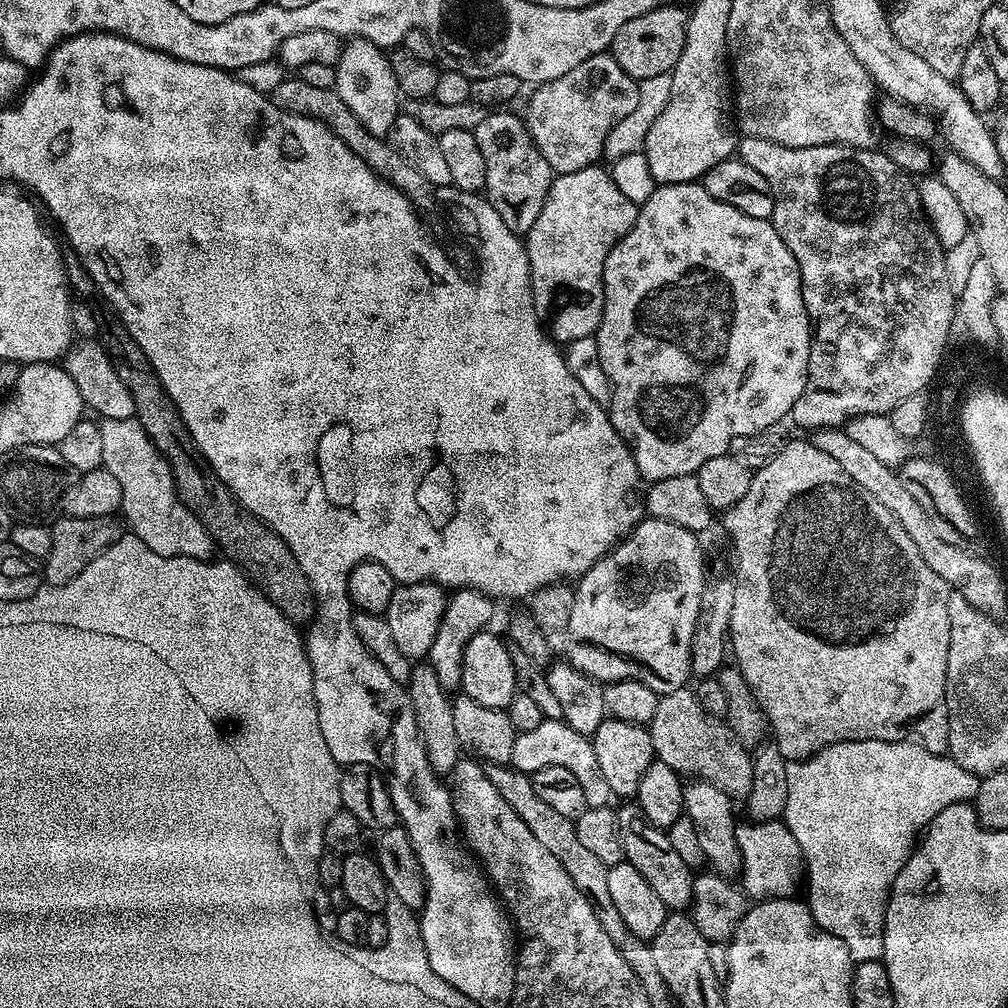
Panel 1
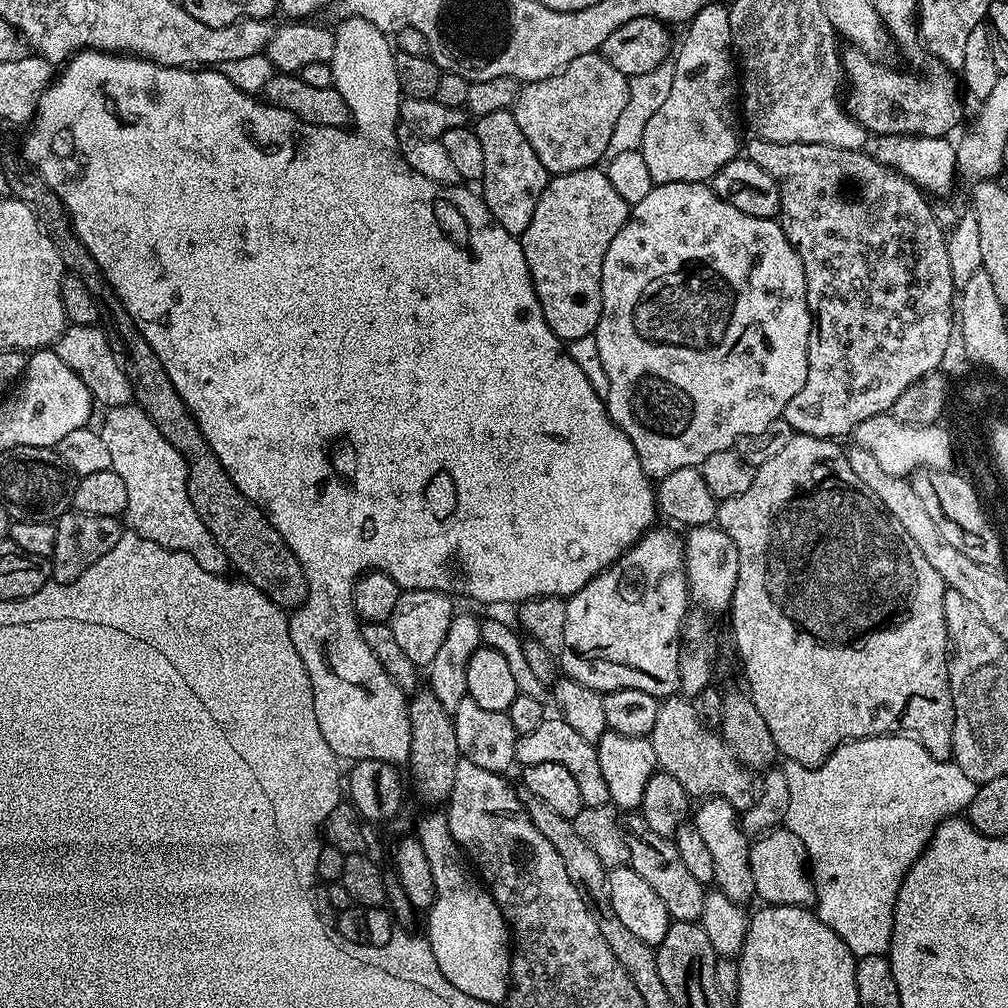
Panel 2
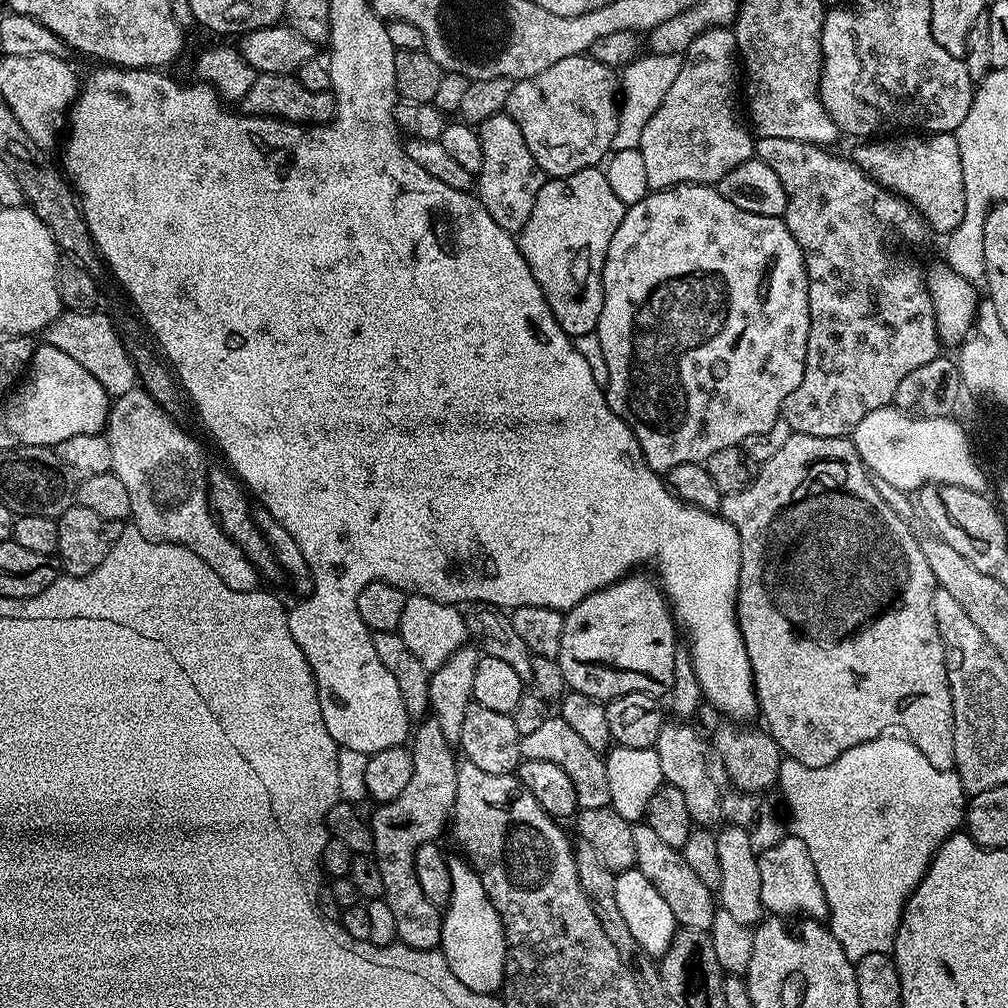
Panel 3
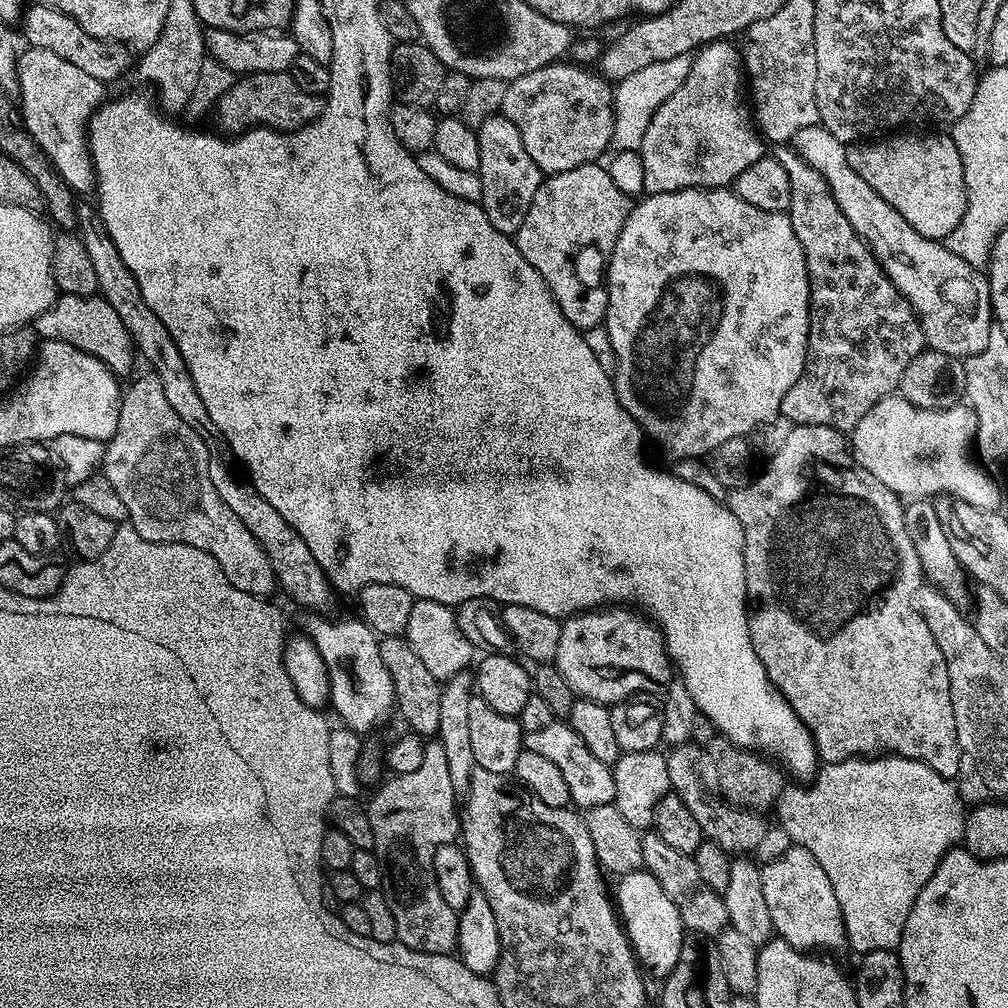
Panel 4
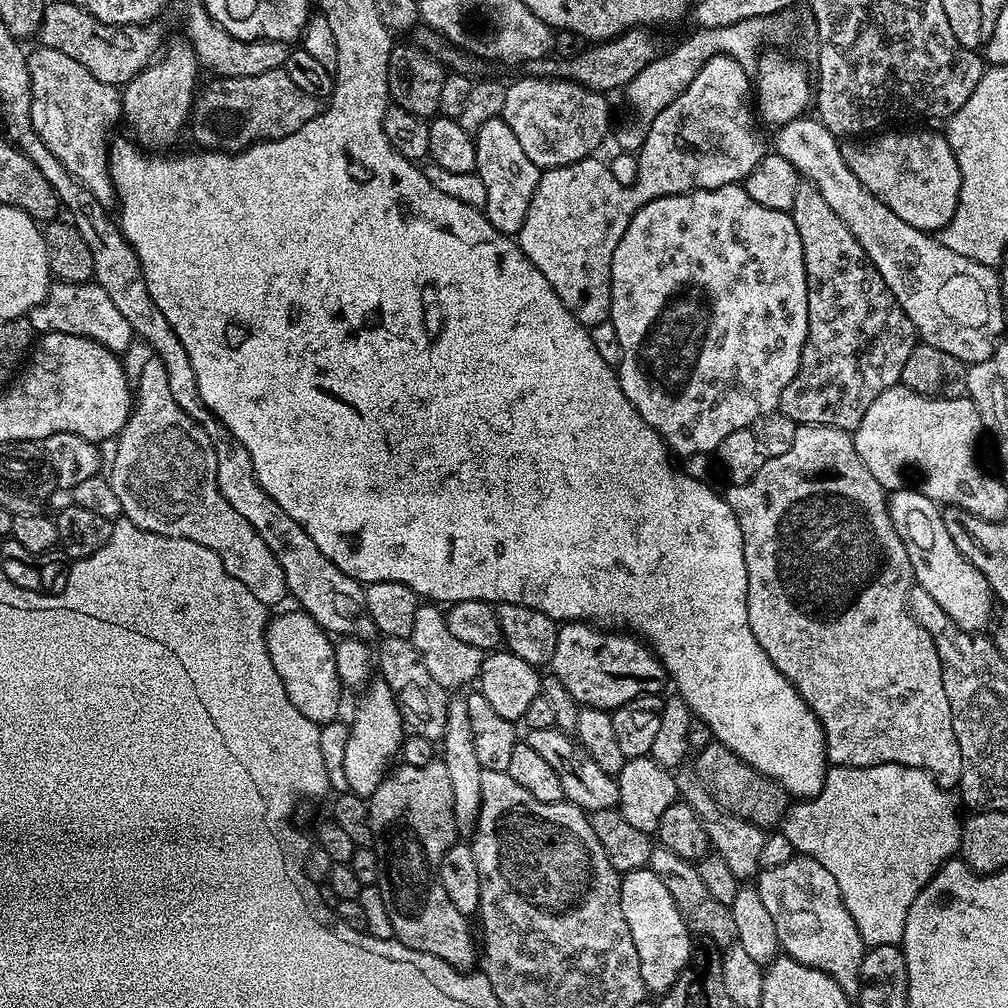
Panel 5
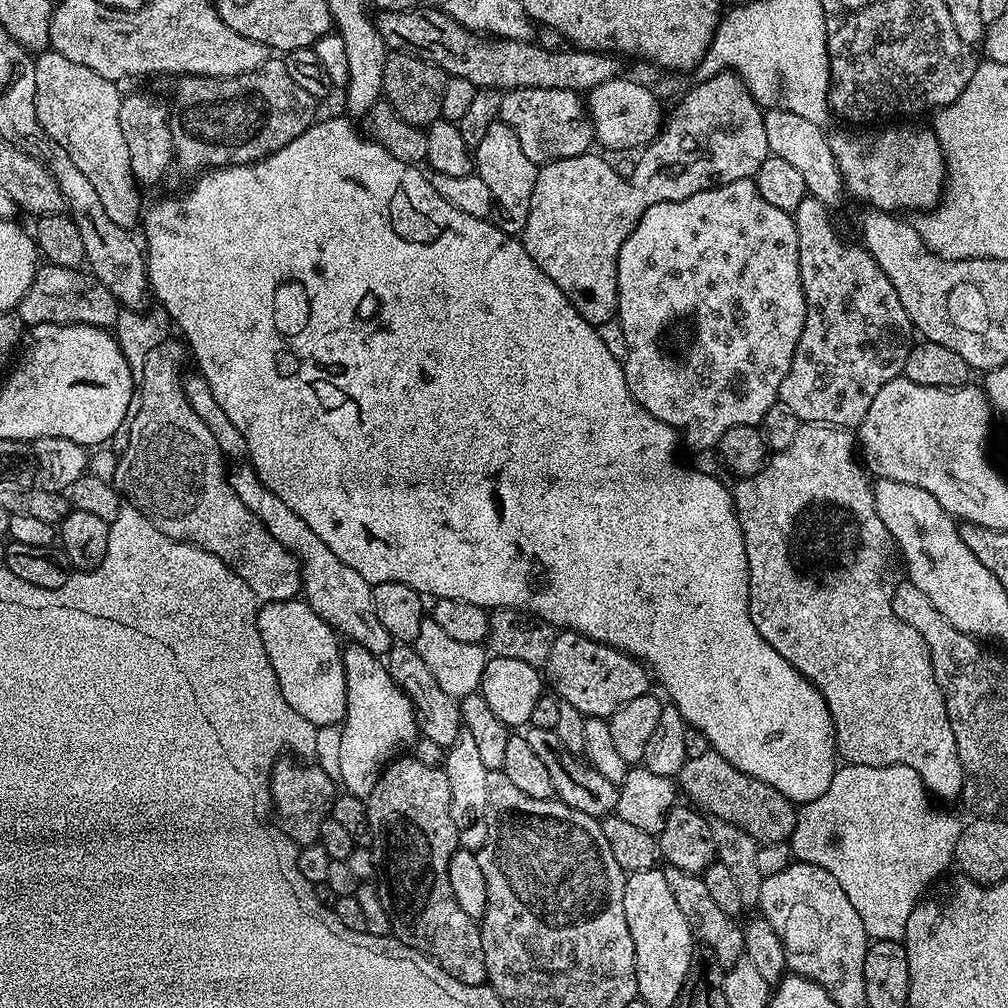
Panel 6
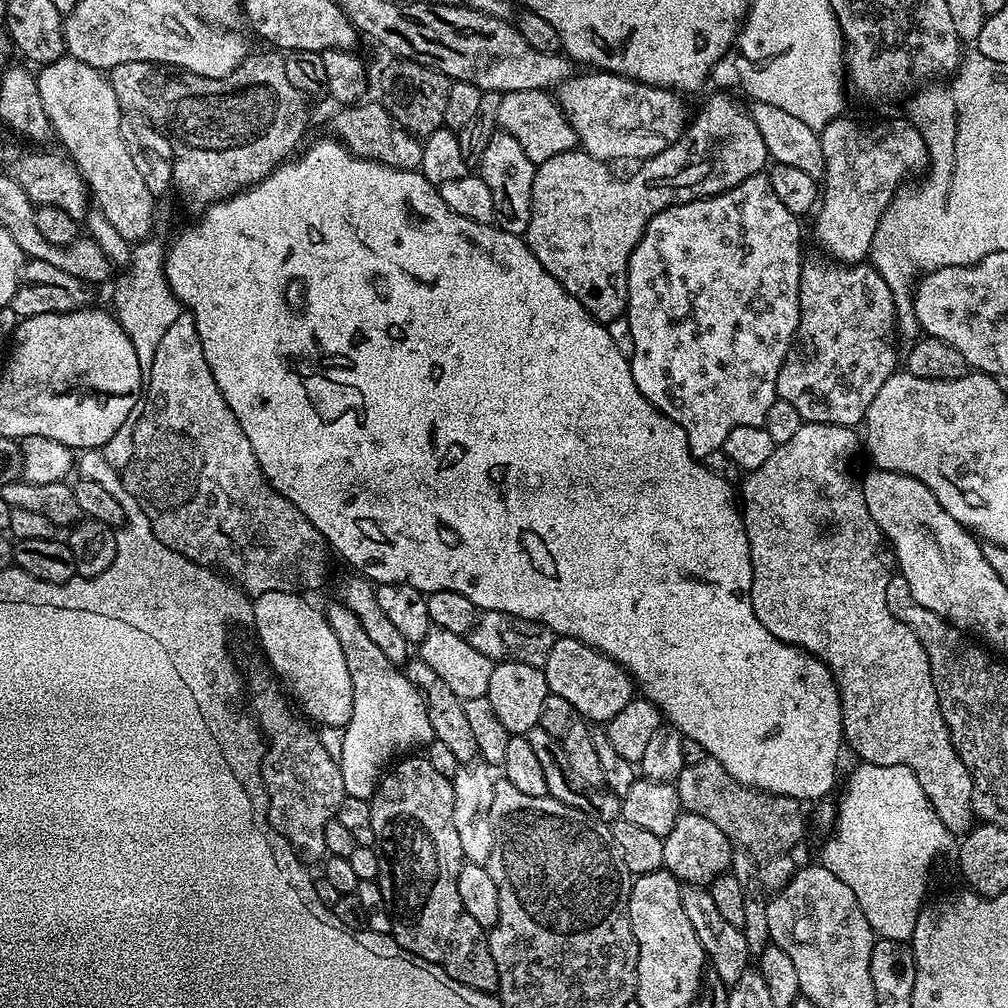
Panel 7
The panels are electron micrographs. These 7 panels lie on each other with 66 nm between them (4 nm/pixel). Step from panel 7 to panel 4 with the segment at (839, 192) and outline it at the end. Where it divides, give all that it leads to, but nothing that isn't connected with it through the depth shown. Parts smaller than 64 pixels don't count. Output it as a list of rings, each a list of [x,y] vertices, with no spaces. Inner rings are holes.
[[[940,130],[929,132],[932,132],[929,136],[888,134],[867,142],[853,142],[847,145],[848,161],[854,170],[858,170],[858,174],[862,174],[862,178],[866,178],[869,186],[874,186],[879,196],[886,198],[886,202],[890,202],[890,206],[894,206],[894,210],[898,210],[898,214],[902,214],[902,218],[906,218],[906,222],[910,222],[910,226],[922,234],[922,238],[944,242],[951,237],[958,222],[962,222],[962,214],[966,214],[968,191],[962,170],[962,154],[958,154],[958,146],[951,135],[944,133],[943,136]]]

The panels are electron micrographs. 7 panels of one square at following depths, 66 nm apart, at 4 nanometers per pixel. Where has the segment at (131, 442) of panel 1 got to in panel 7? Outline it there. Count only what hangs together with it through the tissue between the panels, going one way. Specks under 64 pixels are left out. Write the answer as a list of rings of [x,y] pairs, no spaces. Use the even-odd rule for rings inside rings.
[[[181,311],[173,325],[166,330],[165,337],[158,342],[158,350],[154,353],[154,366],[150,366],[150,370],[146,373],[146,392],[147,388],[148,397],[145,400],[143,397],[142,407],[131,425],[131,428],[133,427],[132,457],[129,458],[128,465],[122,468],[122,479],[124,488],[136,499],[138,506],[142,506],[146,518],[150,518],[150,526],[157,538],[166,546],[170,546],[170,550],[194,562],[215,566],[233,584],[243,588],[253,597],[267,592],[299,593],[300,584],[318,583],[320,575],[324,572],[324,550],[326,551],[324,537],[320,536],[315,526],[285,496],[278,495],[272,489],[272,485],[265,480],[254,458],[254,450],[250,450],[250,441],[246,439],[246,434],[242,434],[242,426],[238,426],[238,418],[234,418],[230,406],[226,406],[226,398],[222,398],[222,390],[218,390],[218,382],[214,382],[214,374],[210,374],[210,366],[206,362],[206,354],[202,354],[201,339],[198,338],[197,324],[191,312]]]

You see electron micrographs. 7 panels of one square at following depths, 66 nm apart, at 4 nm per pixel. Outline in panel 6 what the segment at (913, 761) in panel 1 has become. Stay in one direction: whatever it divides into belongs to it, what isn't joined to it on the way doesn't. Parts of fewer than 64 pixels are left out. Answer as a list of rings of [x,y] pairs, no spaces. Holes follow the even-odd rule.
[[[845,763],[843,766],[837,767],[834,778],[830,782],[826,794],[822,794],[822,798],[812,800],[809,804],[799,805],[796,825],[790,841],[793,857],[806,864],[822,866],[822,870],[830,870],[830,874],[834,874],[838,886],[842,886],[842,890],[846,890],[846,898],[850,898],[854,910],[858,910],[858,918],[862,918],[862,926],[872,940],[903,941],[906,934],[906,922],[910,922],[910,914],[916,909],[925,893],[933,887],[933,885],[931,886],[932,880],[938,879],[948,867],[950,869],[953,867],[956,859],[956,847],[958,846],[958,834],[962,827],[961,821],[956,821],[950,813],[943,812],[940,808],[932,808],[931,803],[933,804],[933,801],[930,799],[930,793],[925,788],[922,778],[918,778],[918,774],[910,766],[895,764],[885,768],[875,768],[874,766]]]

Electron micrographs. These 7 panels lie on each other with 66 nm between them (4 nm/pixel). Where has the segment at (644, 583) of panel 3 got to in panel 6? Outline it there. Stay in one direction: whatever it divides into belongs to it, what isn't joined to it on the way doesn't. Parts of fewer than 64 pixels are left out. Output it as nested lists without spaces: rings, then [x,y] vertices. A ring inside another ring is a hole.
[[[567,630],[557,631],[550,658],[545,662],[542,672],[547,683],[548,680],[552,683],[551,691],[586,718],[610,717],[614,710],[618,710],[618,706],[626,706],[626,702],[649,695],[650,692],[650,673],[639,660],[608,644]]]

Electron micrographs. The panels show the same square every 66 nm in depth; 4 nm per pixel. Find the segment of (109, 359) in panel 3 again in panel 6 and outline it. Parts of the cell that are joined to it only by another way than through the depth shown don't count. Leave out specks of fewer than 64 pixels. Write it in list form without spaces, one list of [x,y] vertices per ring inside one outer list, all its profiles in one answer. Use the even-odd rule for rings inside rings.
[[[44,262],[37,267],[30,290],[26,290],[26,294],[20,299],[14,311],[26,326],[90,324],[95,328],[111,329],[120,316],[122,305],[91,271]]]

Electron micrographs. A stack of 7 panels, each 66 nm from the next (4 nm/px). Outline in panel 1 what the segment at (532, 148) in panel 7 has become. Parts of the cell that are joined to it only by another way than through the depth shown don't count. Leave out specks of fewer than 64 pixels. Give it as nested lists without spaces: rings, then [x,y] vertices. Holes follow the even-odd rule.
[[[612,55],[591,56],[562,78],[535,85],[522,119],[553,173],[591,168],[603,157],[610,130],[634,110],[639,89],[639,83],[618,66]]]

